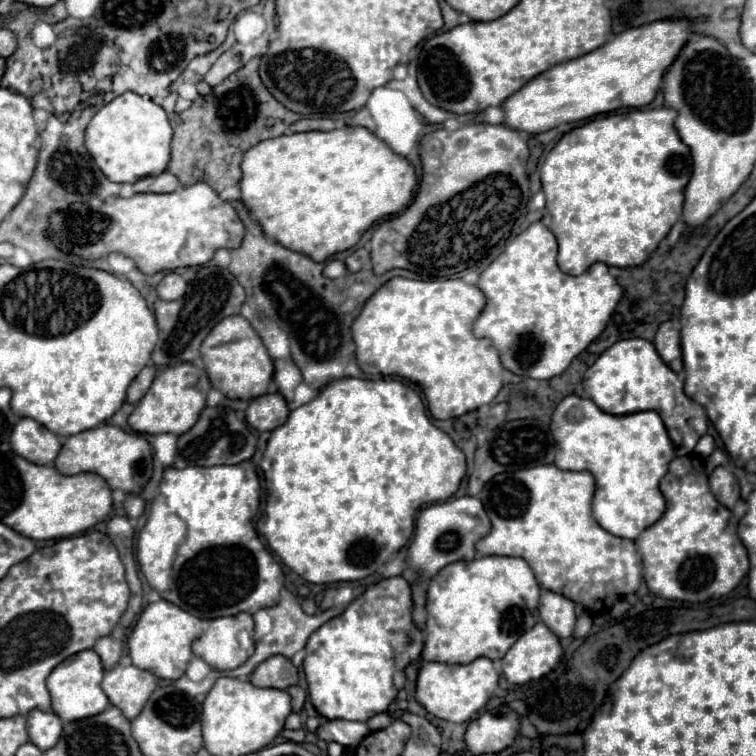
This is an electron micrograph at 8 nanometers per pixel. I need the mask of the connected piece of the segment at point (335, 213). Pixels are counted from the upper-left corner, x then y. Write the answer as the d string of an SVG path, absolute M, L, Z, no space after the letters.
M363 126L285 134L273 140L263 140L243 156L241 170L241 200L255 212L265 234L289 250L307 254L315 262L323 262L331 254L353 248L377 220L405 210L417 186L417 174L411 162L391 152L383 140Z

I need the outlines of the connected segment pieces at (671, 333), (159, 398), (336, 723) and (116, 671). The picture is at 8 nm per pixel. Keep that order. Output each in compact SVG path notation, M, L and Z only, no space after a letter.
M663 322L655 334L655 348L659 352L659 356L663 358L663 362L673 370L673 372L681 372L683 370L683 360L681 360L681 334L679 328L675 326L675 322Z
M189 362L167 366L157 374L149 392L137 402L127 422L131 430L141 434L169 432L169 434L181 436L183 432L187 432L187 428L195 424L195 420L199 418L199 412L205 408L207 392L209 392L209 380L203 368L197 368L195 364L189 364Z
M323 720L319 726L319 738L325 742L339 742L347 748L355 748L369 732L371 730L365 722L349 720Z
M115 666L105 672L101 682L109 702L117 706L127 720L133 720L143 710L151 692L157 688L157 676L135 666Z

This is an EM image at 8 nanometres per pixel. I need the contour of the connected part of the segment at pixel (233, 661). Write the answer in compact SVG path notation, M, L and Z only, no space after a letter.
M247 612L227 618L213 618L201 638L193 644L193 654L203 658L215 670L233 670L241 666L251 650L245 650L239 642L241 634L253 638L253 618Z

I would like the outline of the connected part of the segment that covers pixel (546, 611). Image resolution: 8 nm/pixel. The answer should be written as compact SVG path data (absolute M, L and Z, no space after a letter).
M541 592L541 622L555 632L557 638L569 638L575 628L575 604L555 592Z

